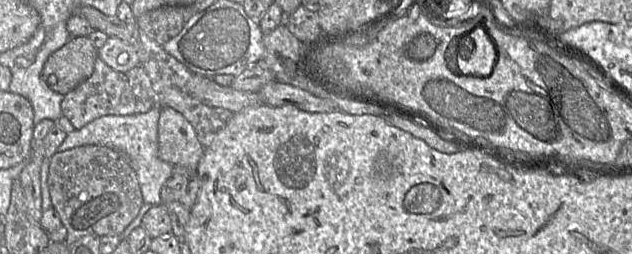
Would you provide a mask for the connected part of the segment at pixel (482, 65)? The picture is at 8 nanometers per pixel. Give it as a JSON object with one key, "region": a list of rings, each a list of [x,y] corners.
{"region":[[[475,29],[460,40],[457,64],[463,74],[487,76],[491,73],[495,49],[483,29]]]}

